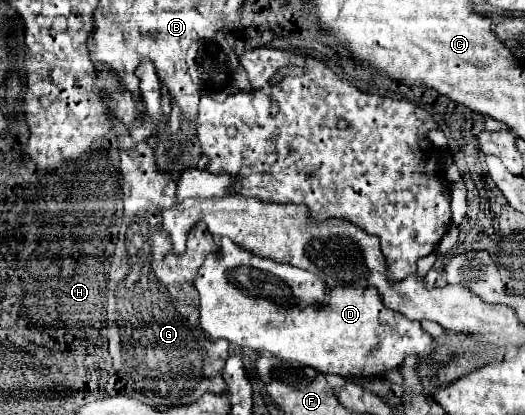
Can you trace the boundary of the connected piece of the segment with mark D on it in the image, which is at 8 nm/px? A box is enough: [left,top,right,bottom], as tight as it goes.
[193,237,457,379]

